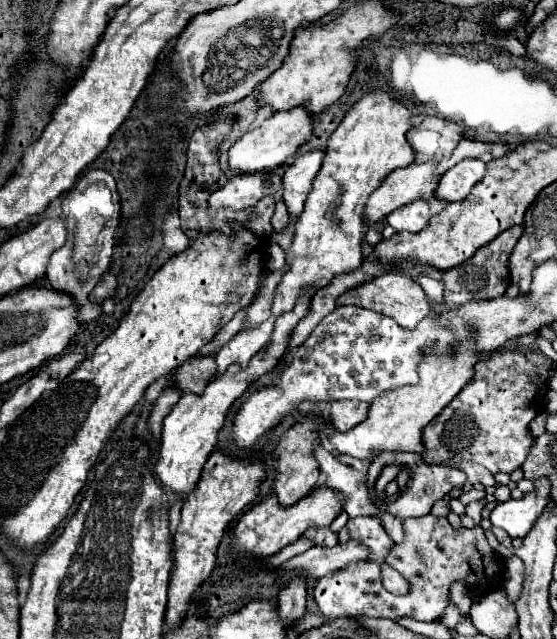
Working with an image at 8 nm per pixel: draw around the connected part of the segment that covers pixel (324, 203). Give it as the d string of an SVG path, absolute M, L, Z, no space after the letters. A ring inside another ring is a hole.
M378 90L366 94L346 112L342 124L328 140L322 168L314 178L314 188L306 200L304 212L294 224L294 240L292 246L286 250L288 270L284 270L284 278L276 288L270 318L256 328L240 330L230 342L220 348L220 352L216 354L216 376L224 374L230 364L248 364L254 354L270 344L276 318L294 308L302 294L302 288L314 294L320 288L328 286L334 276L354 272L362 266L364 210L368 196L384 182L388 172L414 162L414 152L406 142L406 132L412 126L410 116L412 114L404 106L394 102L386 92ZM330 210L332 216L328 216Z

